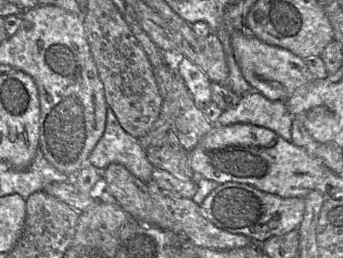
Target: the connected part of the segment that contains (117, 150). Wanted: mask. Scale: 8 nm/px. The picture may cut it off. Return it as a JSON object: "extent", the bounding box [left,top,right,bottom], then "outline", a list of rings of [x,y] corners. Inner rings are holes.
{"extent":[87,107,154,182],"outline":[[[108,107],[104,133],[90,153],[87,164],[103,172],[111,163],[123,165],[142,182],[152,180],[154,167],[147,158],[146,149],[121,127]]]}

